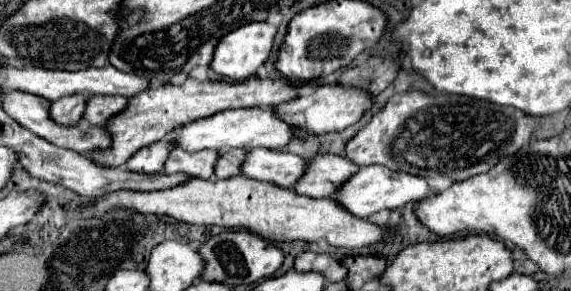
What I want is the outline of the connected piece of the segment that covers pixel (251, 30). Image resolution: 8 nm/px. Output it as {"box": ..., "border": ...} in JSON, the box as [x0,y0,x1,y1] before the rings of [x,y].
{"box":[210,22,276,80],"border":[[[268,22],[240,26],[236,32],[220,38],[220,44],[214,48],[210,68],[232,80],[246,80],[270,56],[274,34],[276,26]]]}

